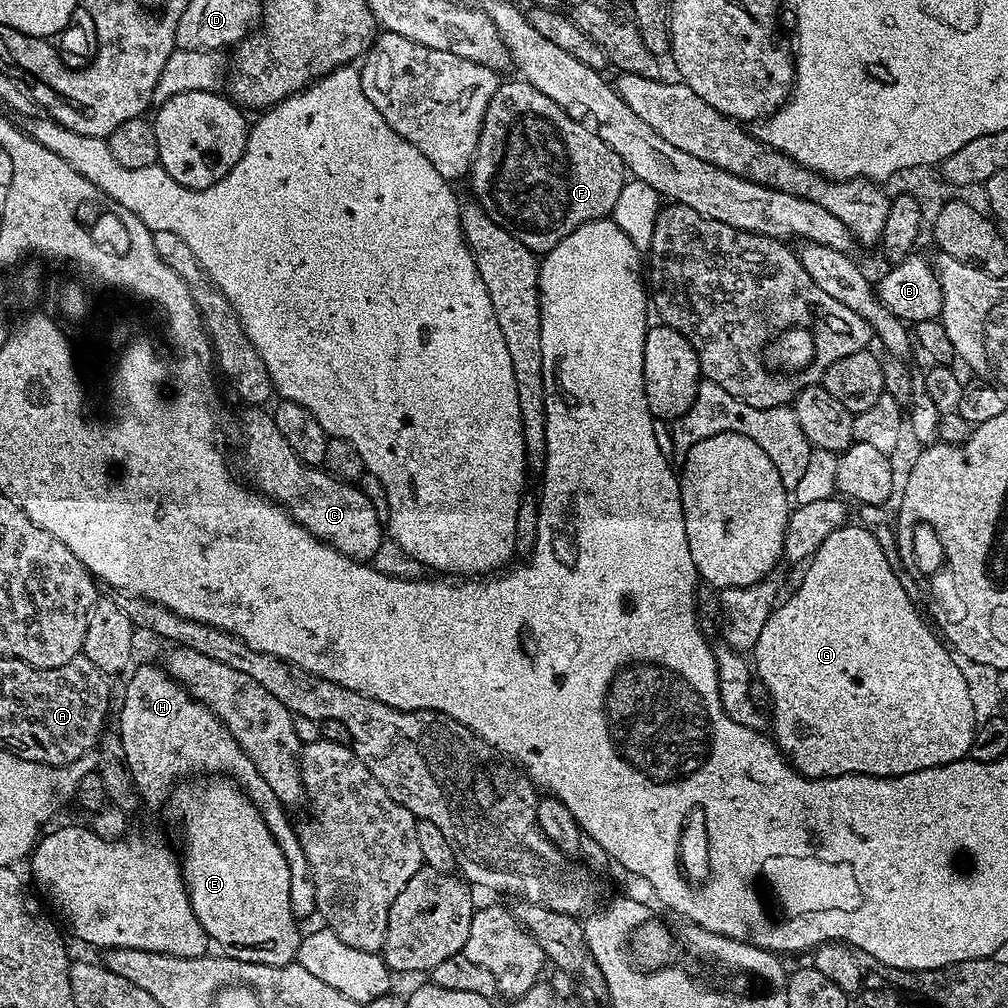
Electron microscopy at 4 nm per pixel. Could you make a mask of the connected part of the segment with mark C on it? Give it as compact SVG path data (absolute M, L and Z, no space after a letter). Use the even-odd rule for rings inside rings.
M260 406L249 407L247 411L244 416L244 464L252 475L251 483L269 500L285 508L301 526L310 530L312 536L332 544L334 550L352 560L371 561L386 532L368 495L355 483L329 476L323 467L304 464L302 458L290 450L290 442L282 438L282 430L278 430L271 411Z

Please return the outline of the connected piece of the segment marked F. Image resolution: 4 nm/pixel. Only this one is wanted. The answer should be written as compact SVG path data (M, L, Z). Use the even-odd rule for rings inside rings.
M523 78L505 79L494 90L490 106L482 122L478 138L476 156L472 160L470 181L475 203L502 230L514 234L522 246L531 252L543 254L549 252L566 234L573 232L591 220L603 220L611 217L626 183L626 169L622 158L602 142L586 126L574 122L546 94L530 86Z

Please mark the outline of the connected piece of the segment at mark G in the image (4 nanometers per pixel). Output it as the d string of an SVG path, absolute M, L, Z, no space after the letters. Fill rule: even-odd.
M849 522L844 527L834 530L834 534L830 534L830 538L826 538L826 542L818 546L816 555L811 557L808 566L804 577L800 580L800 585L793 590L792 597L785 604L784 601L777 603L766 618L766 626L762 626L762 634L750 653L754 661L755 675L766 684L766 688L772 695L771 735L779 745L780 751L788 757L792 767L803 776L812 779L849 775L892 777L965 759L973 744L973 734L978 727L968 686L945 641L937 635L929 621L928 625L920 617L921 609L906 596L906 591L902 590L902 585L898 582L899 575L890 570L890 565L886 562L885 555L882 554L882 549L873 535L859 523Z

